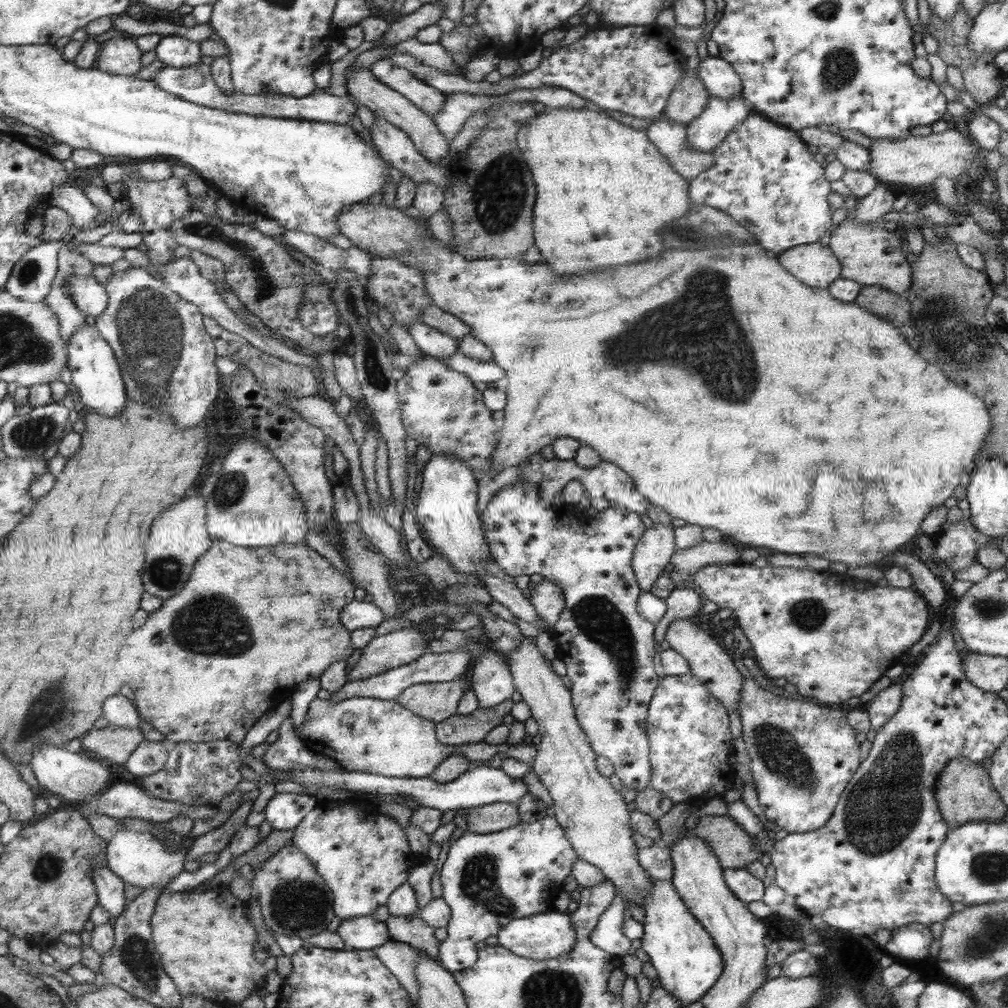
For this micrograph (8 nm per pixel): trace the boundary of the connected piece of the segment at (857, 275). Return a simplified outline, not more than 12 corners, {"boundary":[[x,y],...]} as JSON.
{"boundary":[[845,219],[826,237],[841,278],[903,296],[913,266],[896,232]]}

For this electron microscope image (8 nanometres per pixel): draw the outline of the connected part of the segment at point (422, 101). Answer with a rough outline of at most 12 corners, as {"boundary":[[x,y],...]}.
{"boundary":[[386,62],[370,70],[430,118],[447,95],[405,67]]}

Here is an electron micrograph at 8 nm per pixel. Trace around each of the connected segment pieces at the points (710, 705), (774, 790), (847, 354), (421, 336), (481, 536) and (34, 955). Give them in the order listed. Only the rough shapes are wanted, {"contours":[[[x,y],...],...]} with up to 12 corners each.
{"contours":[[[691,673],[649,705],[650,787],[724,798],[737,778],[729,715]],[[746,678],[739,713],[767,820],[823,829],[862,762],[842,710]],[[416,215],[508,380],[672,519],[880,562],[992,429],[759,243],[556,276]],[[412,323],[406,331],[416,347],[445,359],[457,350],[456,339]],[[432,453],[414,511],[458,572],[492,556],[467,462]],[[16,935],[11,955],[28,961],[27,970],[51,974],[66,988],[76,985],[68,971],[42,962],[44,947]]]}

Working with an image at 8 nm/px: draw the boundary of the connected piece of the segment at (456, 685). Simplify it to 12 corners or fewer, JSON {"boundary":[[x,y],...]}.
{"boundary":[[464,679],[406,688],[395,702],[440,723],[457,714]]}

